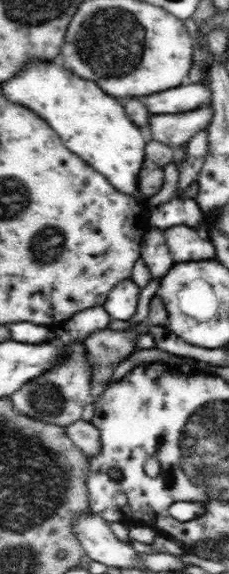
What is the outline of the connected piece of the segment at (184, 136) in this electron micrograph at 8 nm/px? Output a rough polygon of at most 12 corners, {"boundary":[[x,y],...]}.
{"boundary":[[213,106],[151,115],[149,140],[177,148],[207,130]]}

